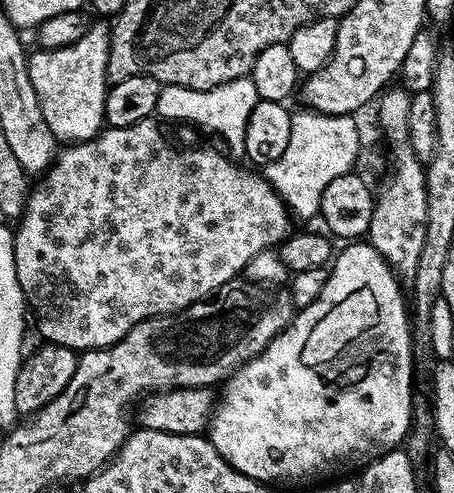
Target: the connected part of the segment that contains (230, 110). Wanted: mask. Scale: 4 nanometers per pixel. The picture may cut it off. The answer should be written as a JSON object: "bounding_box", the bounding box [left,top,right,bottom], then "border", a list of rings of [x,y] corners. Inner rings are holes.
{"bounding_box":[158,76,258,157],"border":[[[249,76],[237,78],[236,81],[226,82],[216,89],[201,91],[187,87],[163,86],[158,98],[159,120],[179,119],[182,123],[196,123],[218,133],[227,143],[227,150],[236,157],[246,152],[246,129],[248,117],[258,103],[256,85]],[[239,155],[239,156],[238,156]]]}

